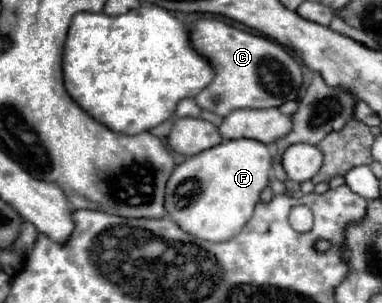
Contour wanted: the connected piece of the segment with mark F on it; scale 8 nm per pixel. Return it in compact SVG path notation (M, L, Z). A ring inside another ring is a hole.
M253 139L223 141L175 167L167 181L165 211L185 233L213 243L229 241L251 219L259 195L269 183L269 169L267 145Z

